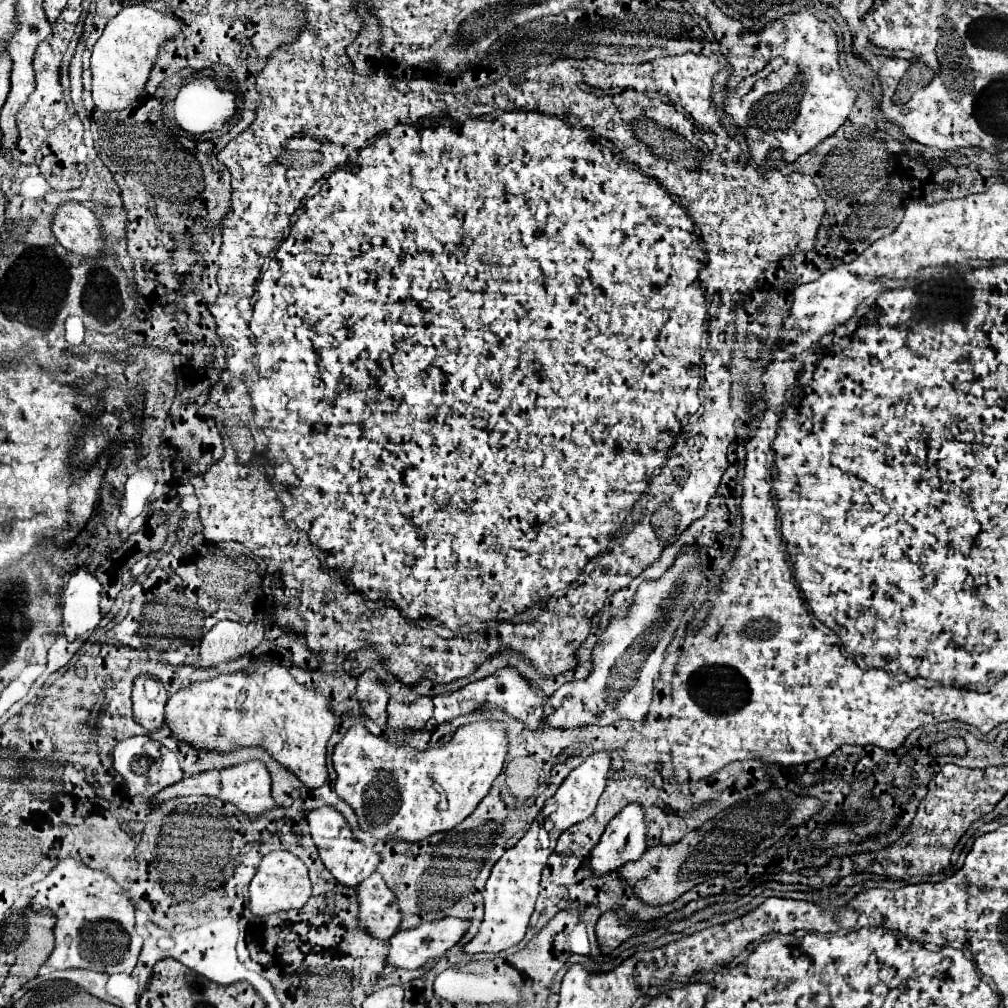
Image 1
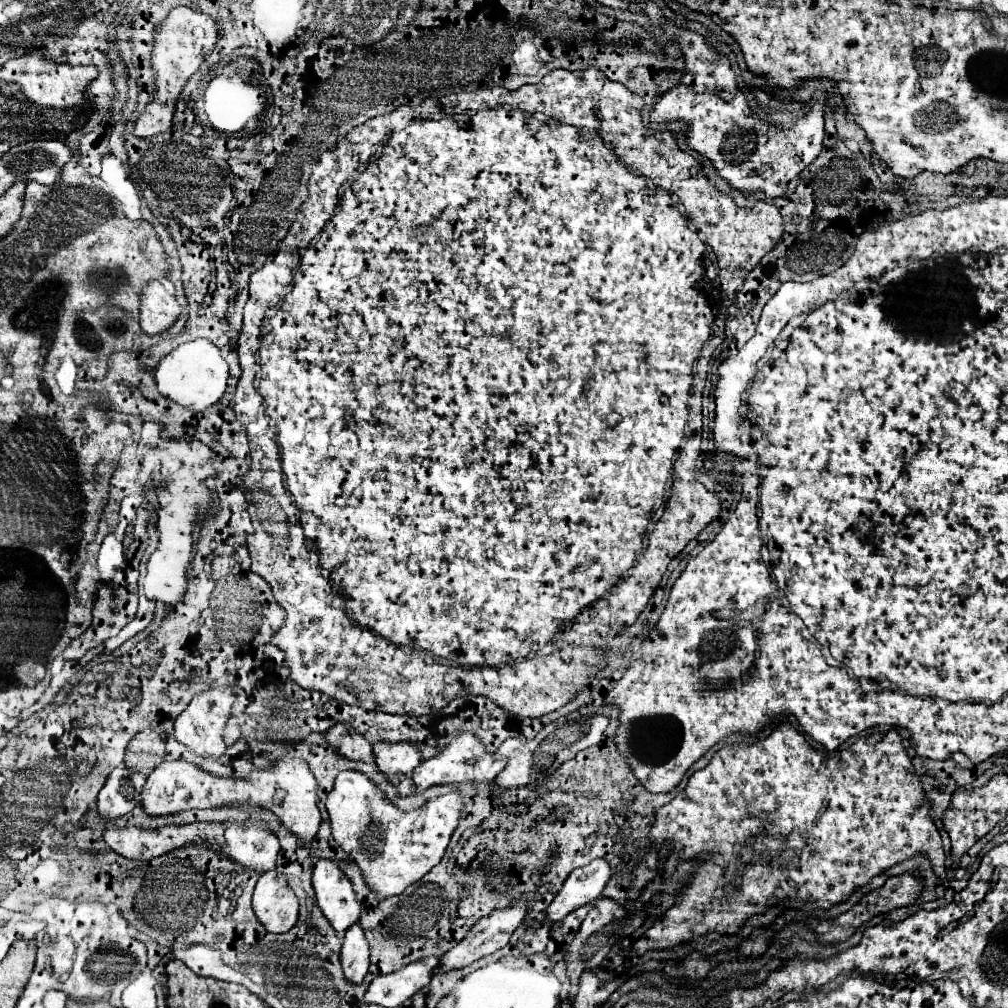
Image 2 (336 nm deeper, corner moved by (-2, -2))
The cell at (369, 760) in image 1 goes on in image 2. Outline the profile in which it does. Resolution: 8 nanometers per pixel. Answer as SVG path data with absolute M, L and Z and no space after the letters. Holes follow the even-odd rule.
M342 771L334 789L328 793L326 809L330 815L332 837L340 837L340 847L360 867L370 891L378 897L400 895L408 885L420 881L440 863L450 835L458 827L462 797L454 791L428 801L420 809L400 811L384 799L382 791L358 771Z

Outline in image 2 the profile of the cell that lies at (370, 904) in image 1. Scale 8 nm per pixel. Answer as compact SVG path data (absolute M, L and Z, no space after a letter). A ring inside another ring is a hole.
M360 923L352 925L346 931L342 941L342 951L340 951L340 963L348 983L360 985L364 981L370 967L370 949Z

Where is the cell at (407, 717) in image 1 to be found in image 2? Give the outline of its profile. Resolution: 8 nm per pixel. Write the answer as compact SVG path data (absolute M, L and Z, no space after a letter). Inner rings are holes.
M376 743L374 745L378 771L396 787L398 797L412 793L412 771L420 765L420 753L410 743Z

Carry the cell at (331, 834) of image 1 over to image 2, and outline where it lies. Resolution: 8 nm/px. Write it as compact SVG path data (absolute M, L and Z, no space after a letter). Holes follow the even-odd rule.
M320 859L314 867L312 887L322 915L330 921L332 929L342 935L350 925L358 923L360 905L348 877L330 859Z

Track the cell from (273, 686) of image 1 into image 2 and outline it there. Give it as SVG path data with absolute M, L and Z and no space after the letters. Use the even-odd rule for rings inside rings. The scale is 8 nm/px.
M286 753L274 767L256 771L248 779L222 779L212 777L206 771L198 769L186 761L164 761L158 765L146 779L146 787L142 789L142 809L150 817L170 817L190 809L216 809L226 805L252 805L262 807L278 815L280 823L296 835L300 841L310 843L316 837L320 827L320 811L318 811L318 795L316 795L316 779L306 761Z

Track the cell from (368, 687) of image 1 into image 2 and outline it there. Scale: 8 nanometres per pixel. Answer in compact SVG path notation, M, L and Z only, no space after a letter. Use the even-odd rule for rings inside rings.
M342 723L334 725L332 729L328 729L326 741L344 759L364 761L364 763L372 763L374 761L372 745L362 735L358 735L356 731L352 731L350 727L346 727Z

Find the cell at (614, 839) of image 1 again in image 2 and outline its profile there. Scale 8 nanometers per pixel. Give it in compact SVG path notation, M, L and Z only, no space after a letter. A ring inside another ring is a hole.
M594 859L586 867L574 869L564 881L562 889L556 893L554 901L548 905L548 919L560 921L578 907L596 901L610 879L610 873L610 865L604 859Z

